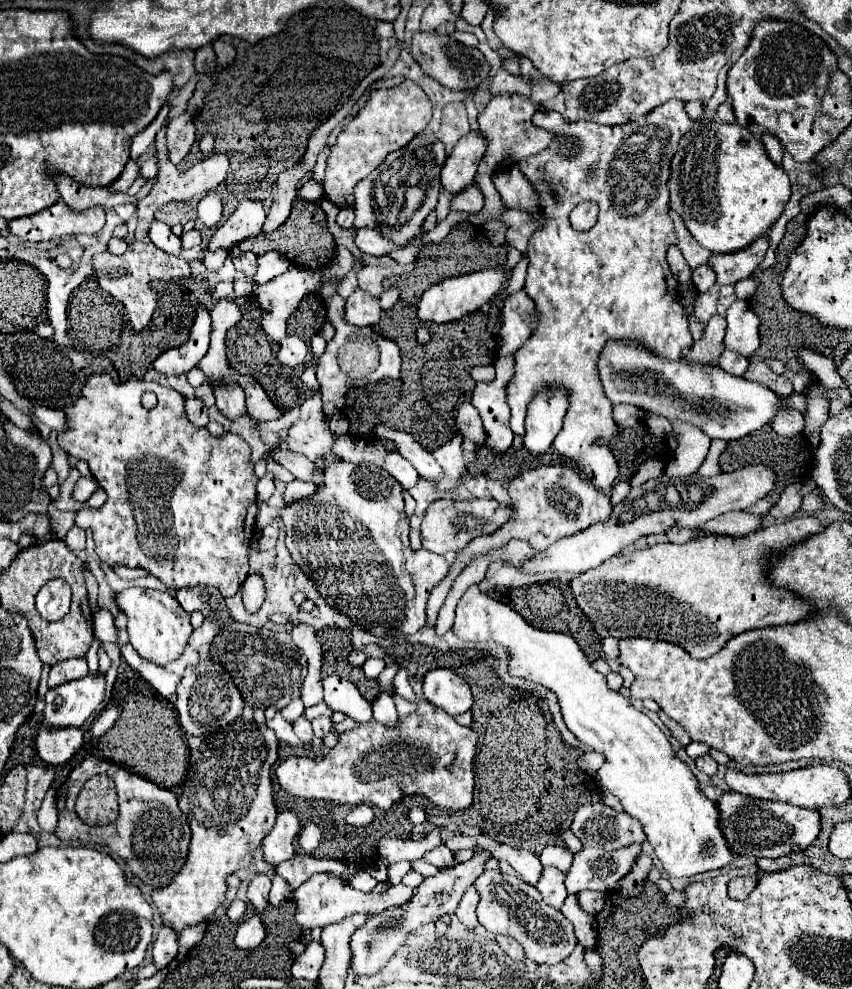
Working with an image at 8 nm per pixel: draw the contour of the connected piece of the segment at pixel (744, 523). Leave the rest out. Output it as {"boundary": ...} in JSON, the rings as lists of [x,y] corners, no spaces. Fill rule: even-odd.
{"boundary":[[[728,512],[722,518],[710,520],[704,526],[698,526],[702,534],[730,534],[730,536],[744,536],[752,534],[762,528],[764,516],[748,514],[748,512]]]}

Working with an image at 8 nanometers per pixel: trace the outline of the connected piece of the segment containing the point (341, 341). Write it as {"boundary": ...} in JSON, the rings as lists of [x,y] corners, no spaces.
{"boundary":[[[340,296],[328,300],[328,320],[336,328],[336,336],[328,342],[324,356],[318,362],[318,382],[324,398],[324,414],[336,414],[344,406],[344,396],[354,384],[370,384],[382,378],[398,378],[400,350],[394,340],[378,336],[372,328],[356,328],[344,322],[344,302]]]}

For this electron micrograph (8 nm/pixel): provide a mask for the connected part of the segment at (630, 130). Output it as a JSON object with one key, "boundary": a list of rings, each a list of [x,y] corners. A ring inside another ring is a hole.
{"boundary":[[[672,100],[642,118],[618,126],[604,126],[586,120],[566,122],[562,114],[554,110],[538,110],[532,122],[552,132],[556,138],[576,140],[578,152],[568,158],[560,152],[560,142],[552,142],[548,150],[518,162],[522,174],[538,190],[542,214],[550,222],[542,230],[534,232],[526,252],[530,262],[524,290],[536,302],[540,324],[524,348],[514,354],[514,376],[508,382],[508,406],[512,410],[510,426],[516,436],[522,436],[524,414],[536,394],[564,386],[568,392],[568,412],[564,416],[564,426],[556,436],[554,450],[558,456],[576,460],[580,454],[580,440],[612,440],[618,434],[616,422],[612,418],[612,404],[602,392],[596,368],[598,354],[608,340],[638,338],[660,356],[672,360],[680,358],[680,350],[694,344],[694,338],[688,330],[688,318],[680,304],[677,279],[666,262],[668,246],[676,244],[668,208],[670,160],[676,152],[680,134],[690,130],[692,120],[684,112],[684,102]],[[588,170],[594,170],[594,176],[588,176]],[[586,200],[594,200],[598,204],[598,222],[590,230],[578,232],[572,228],[568,216],[580,202]]]}

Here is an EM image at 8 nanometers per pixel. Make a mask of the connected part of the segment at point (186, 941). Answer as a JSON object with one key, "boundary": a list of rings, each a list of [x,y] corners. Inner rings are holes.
{"boundary":[[[200,924],[200,926],[192,926],[188,930],[184,930],[178,938],[178,958],[184,956],[200,938],[202,938],[202,932],[204,932],[204,926],[206,924]]]}

